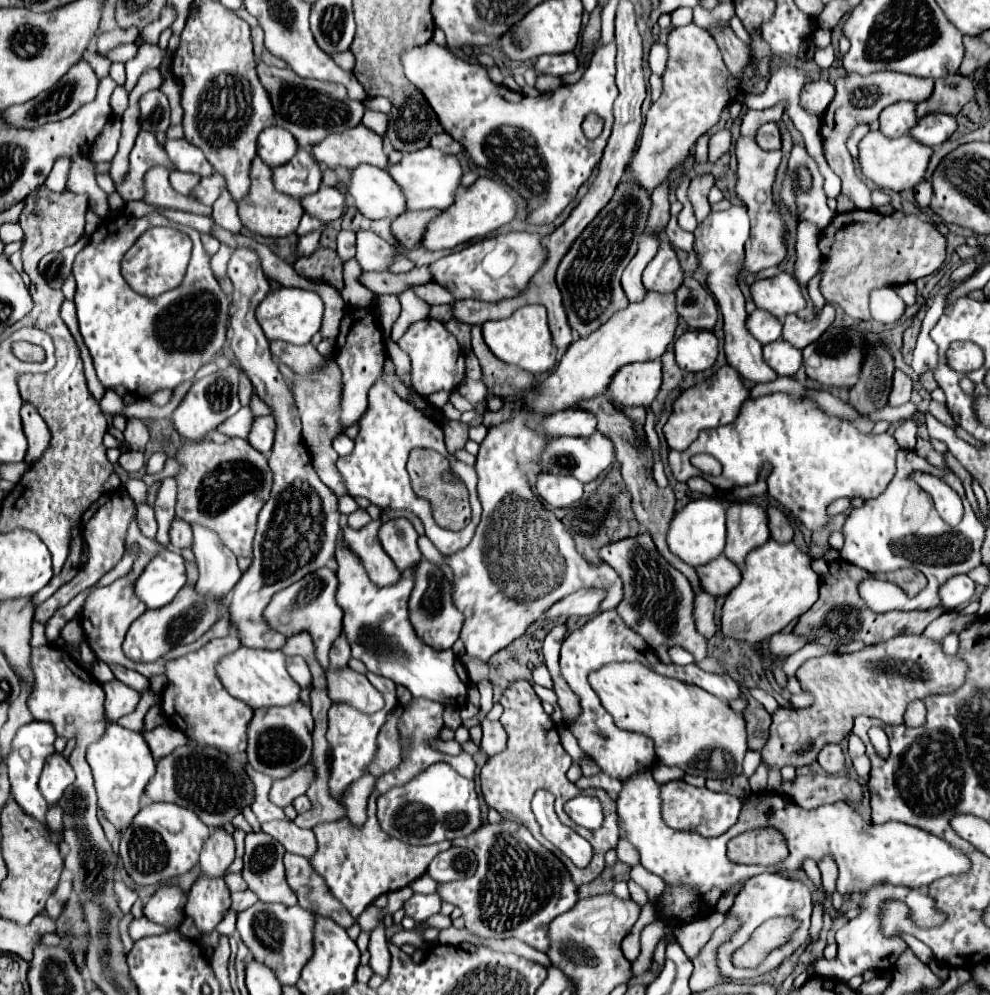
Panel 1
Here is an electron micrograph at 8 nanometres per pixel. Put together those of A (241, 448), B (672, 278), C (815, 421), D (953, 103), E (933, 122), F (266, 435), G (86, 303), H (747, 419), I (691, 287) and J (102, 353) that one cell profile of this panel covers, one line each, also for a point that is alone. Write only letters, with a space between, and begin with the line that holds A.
A
B
C H
D
E
F
G J
I

